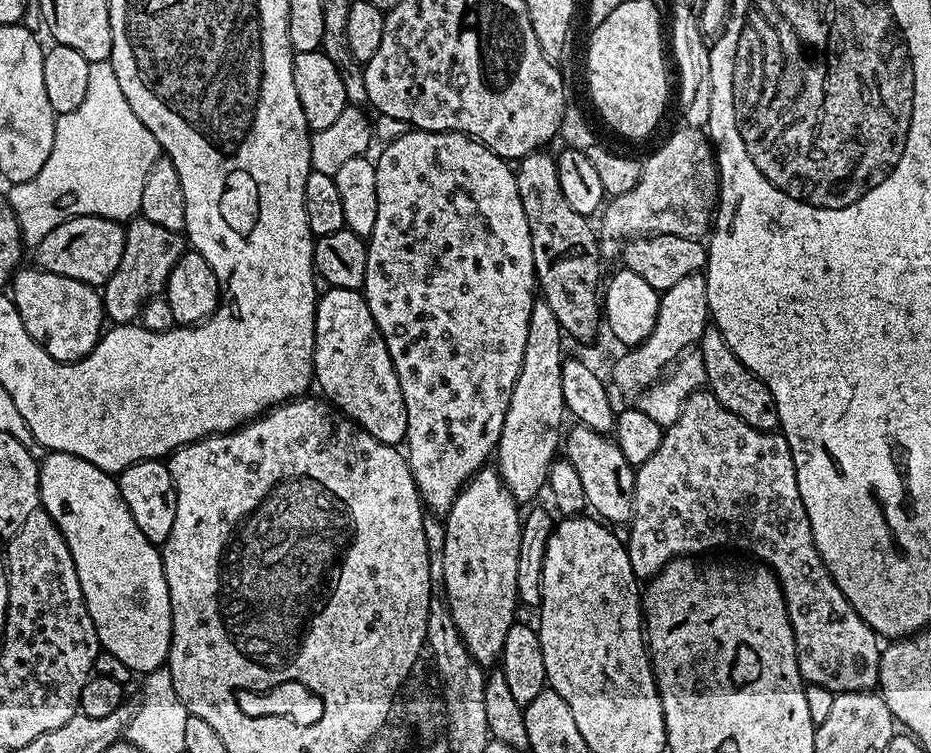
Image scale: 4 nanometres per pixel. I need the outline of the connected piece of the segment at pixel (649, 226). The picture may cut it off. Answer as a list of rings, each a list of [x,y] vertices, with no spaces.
[[[703,120],[689,121],[687,123],[688,128],[680,128],[656,153],[653,154],[649,160],[643,161],[643,172],[641,177],[638,178],[637,185],[632,190],[627,191],[622,195],[611,197],[603,207],[600,219],[602,218],[601,224],[598,224],[598,235],[600,237],[600,252],[605,258],[616,257],[621,253],[623,245],[627,238],[648,238],[653,234],[663,234],[669,232],[675,236],[704,236],[705,234],[711,233],[712,230],[712,218],[714,215],[714,208],[716,201],[720,199],[720,157],[716,155],[716,142],[712,138],[711,131]]]

